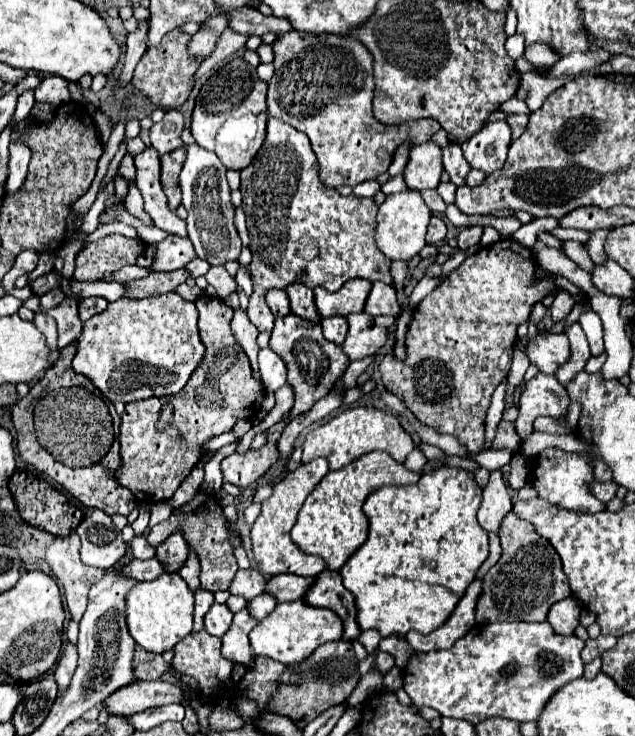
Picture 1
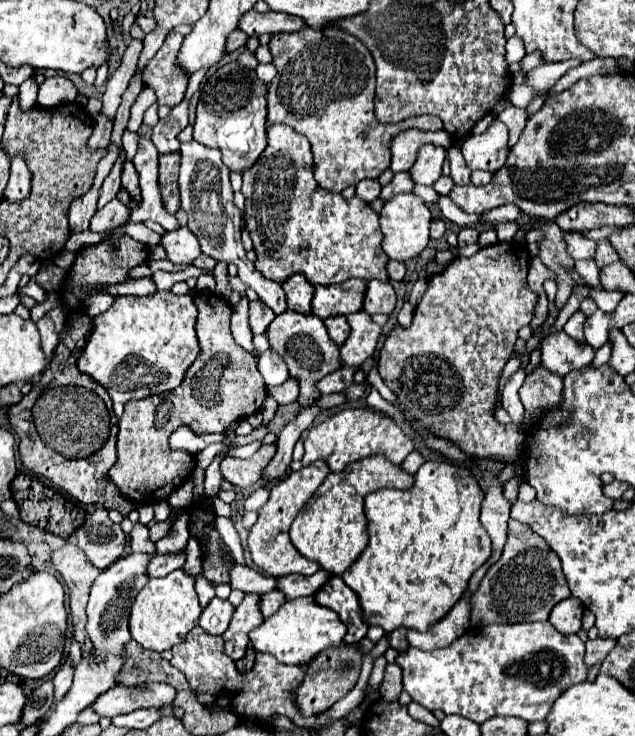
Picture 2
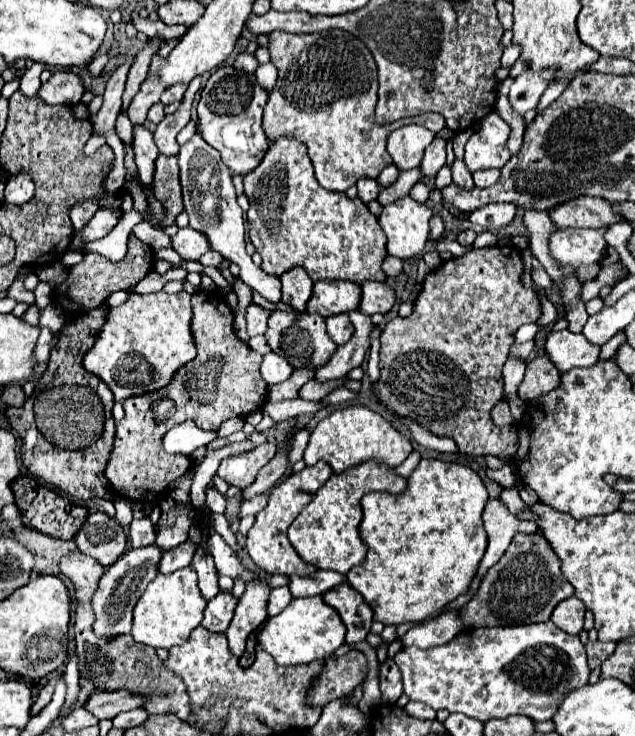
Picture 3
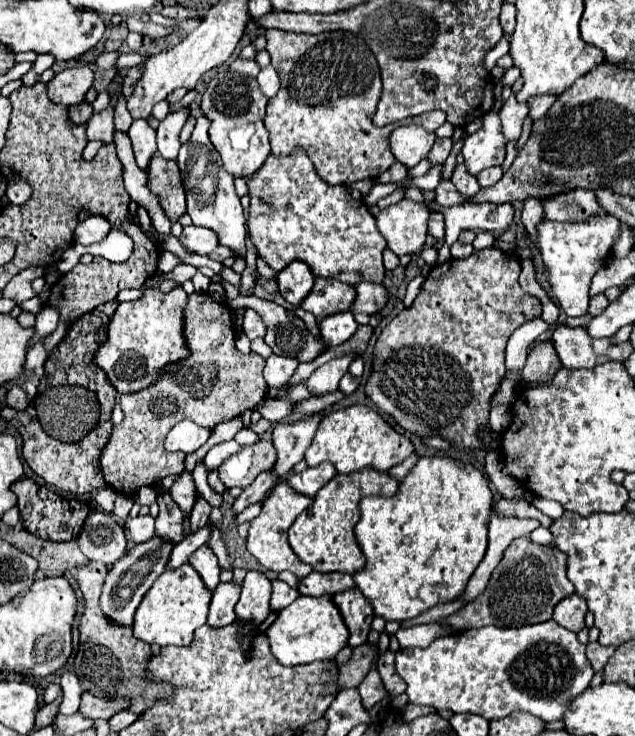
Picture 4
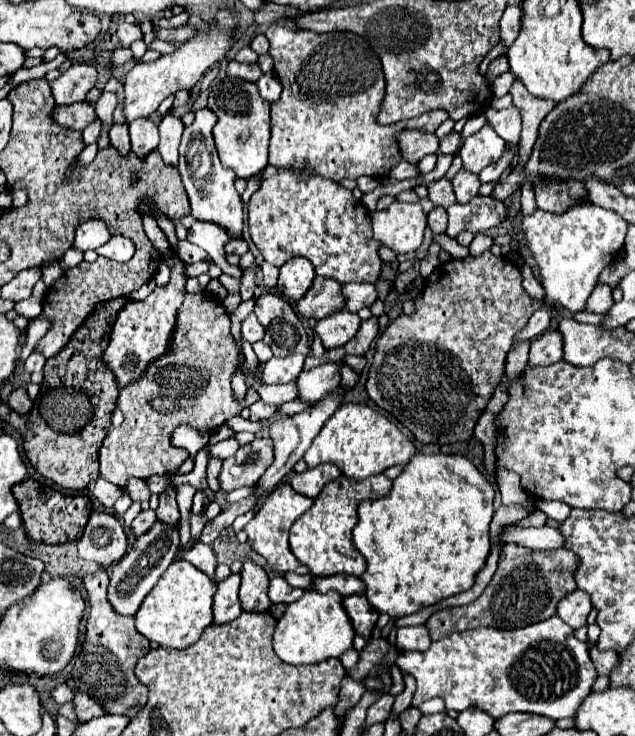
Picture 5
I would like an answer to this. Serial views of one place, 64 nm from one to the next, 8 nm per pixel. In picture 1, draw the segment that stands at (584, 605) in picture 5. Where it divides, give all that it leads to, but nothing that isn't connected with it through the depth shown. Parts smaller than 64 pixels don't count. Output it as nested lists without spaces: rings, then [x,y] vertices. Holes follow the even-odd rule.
[[[570,596],[566,600],[560,600],[556,602],[556,606],[552,606],[550,614],[548,614],[548,622],[552,624],[552,628],[556,630],[556,634],[574,634],[574,630],[578,628],[580,624],[580,602]]]

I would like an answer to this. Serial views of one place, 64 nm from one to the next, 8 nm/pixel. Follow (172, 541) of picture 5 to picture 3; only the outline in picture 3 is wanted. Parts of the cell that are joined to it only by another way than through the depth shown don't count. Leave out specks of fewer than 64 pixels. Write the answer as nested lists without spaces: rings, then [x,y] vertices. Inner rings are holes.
[[[152,544],[152,546],[142,546],[142,548],[132,548],[126,554],[122,554],[120,560],[116,560],[106,572],[104,578],[100,578],[98,590],[92,598],[94,610],[96,610],[96,634],[100,636],[116,636],[130,632],[132,628],[132,612],[138,602],[138,598],[144,594],[146,586],[158,576],[158,564],[162,558],[162,550]]]

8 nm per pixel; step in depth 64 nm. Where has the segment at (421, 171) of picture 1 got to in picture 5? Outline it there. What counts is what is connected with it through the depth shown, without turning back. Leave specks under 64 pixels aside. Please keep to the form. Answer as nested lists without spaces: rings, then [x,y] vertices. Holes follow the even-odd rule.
[[[450,132],[448,136],[444,136],[440,140],[440,148],[438,148],[438,154],[454,154],[462,144],[462,134],[458,132]]]

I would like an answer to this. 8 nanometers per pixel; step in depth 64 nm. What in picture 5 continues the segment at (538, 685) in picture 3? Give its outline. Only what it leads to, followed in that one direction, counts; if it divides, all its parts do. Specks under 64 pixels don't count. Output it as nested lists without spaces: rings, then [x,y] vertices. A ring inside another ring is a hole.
[[[558,616],[516,630],[474,628],[456,632],[438,642],[432,642],[426,652],[400,652],[396,666],[416,678],[418,690],[414,694],[412,706],[418,706],[434,696],[442,696],[448,710],[462,712],[468,706],[476,706],[492,714],[496,720],[510,712],[532,712],[554,720],[570,718],[580,708],[580,702],[584,702],[584,698],[592,692],[592,684],[598,678],[598,672],[590,660],[588,646],[580,642],[574,636],[574,630],[560,622]]]

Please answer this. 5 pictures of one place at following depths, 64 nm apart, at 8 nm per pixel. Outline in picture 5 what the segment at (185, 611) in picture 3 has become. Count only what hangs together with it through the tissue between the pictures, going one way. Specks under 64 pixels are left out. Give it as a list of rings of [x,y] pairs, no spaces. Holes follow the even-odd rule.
[[[172,562],[170,568],[162,574],[160,582],[152,588],[152,592],[144,598],[140,610],[136,612],[136,630],[144,634],[148,640],[158,642],[168,648],[188,648],[194,644],[204,628],[212,624],[212,598],[216,594],[216,582],[196,570],[190,562]]]

